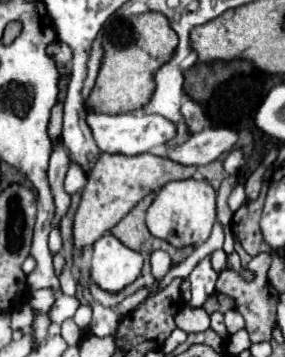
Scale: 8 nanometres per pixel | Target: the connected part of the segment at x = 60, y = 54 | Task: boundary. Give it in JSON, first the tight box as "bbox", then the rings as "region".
{"bbox":[48,42,72,66],"region":[[[56,42],[48,48],[48,54],[52,54],[56,58],[56,64],[58,66],[66,66],[70,64],[70,58],[72,58],[72,50],[68,50],[68,46],[64,46],[62,42]]]}

